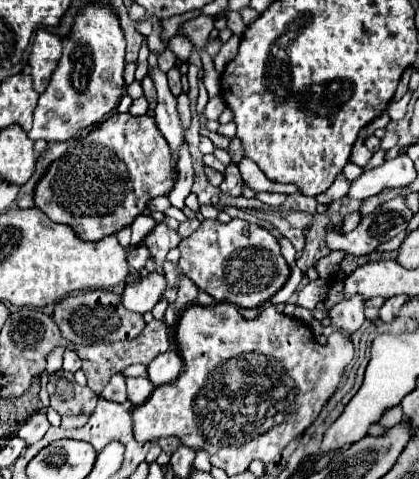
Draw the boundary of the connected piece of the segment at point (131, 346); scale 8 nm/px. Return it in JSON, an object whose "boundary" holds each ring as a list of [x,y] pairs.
{"boundary":[[[154,319],[152,323],[146,325],[146,329],[142,331],[142,335],[138,335],[136,339],[130,339],[130,341],[118,341],[118,343],[110,343],[110,345],[90,345],[90,347],[76,347],[80,359],[84,361],[82,369],[86,373],[86,379],[88,379],[88,387],[100,395],[106,387],[106,383],[110,381],[112,375],[120,373],[122,369],[134,365],[134,363],[150,363],[158,353],[164,353],[166,349],[170,347],[170,339],[168,339],[168,327]]]}

